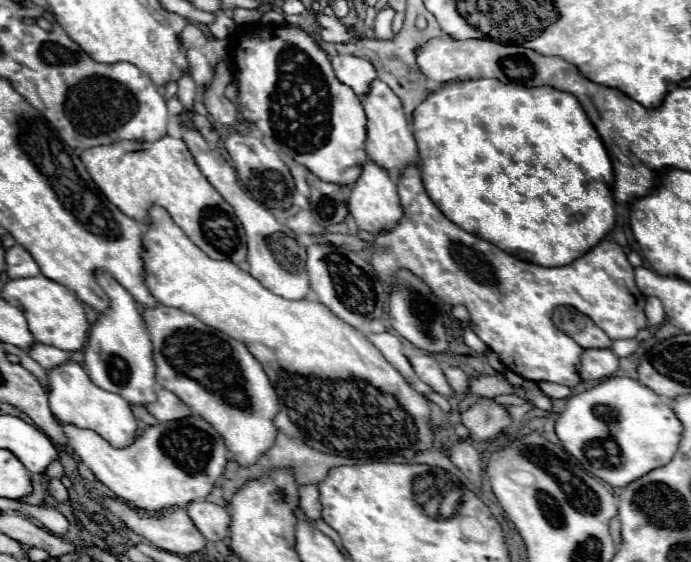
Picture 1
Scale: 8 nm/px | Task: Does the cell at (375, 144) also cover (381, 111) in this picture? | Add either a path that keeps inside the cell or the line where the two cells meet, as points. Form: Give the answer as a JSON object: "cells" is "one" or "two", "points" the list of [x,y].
{"cells":"one","points":[[381,128]]}

